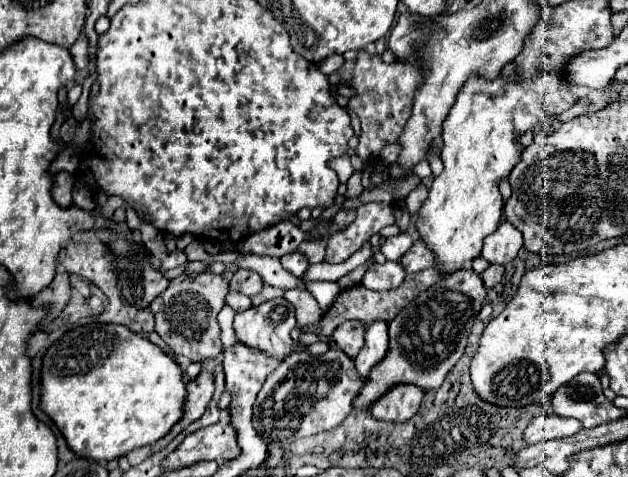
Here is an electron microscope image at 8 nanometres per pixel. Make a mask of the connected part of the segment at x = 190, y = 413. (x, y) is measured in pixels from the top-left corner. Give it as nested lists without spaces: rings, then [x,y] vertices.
[[[201,371],[197,375],[197,379],[193,379],[189,383],[189,405],[185,405],[185,417],[181,417],[181,425],[177,425],[177,429],[173,429],[173,433],[169,433],[167,437],[163,437],[161,441],[157,441],[153,445],[153,451],[163,449],[177,433],[181,433],[189,423],[193,423],[195,419],[199,419],[209,403],[209,399],[213,397],[215,391],[215,379],[213,379],[213,371]]]

